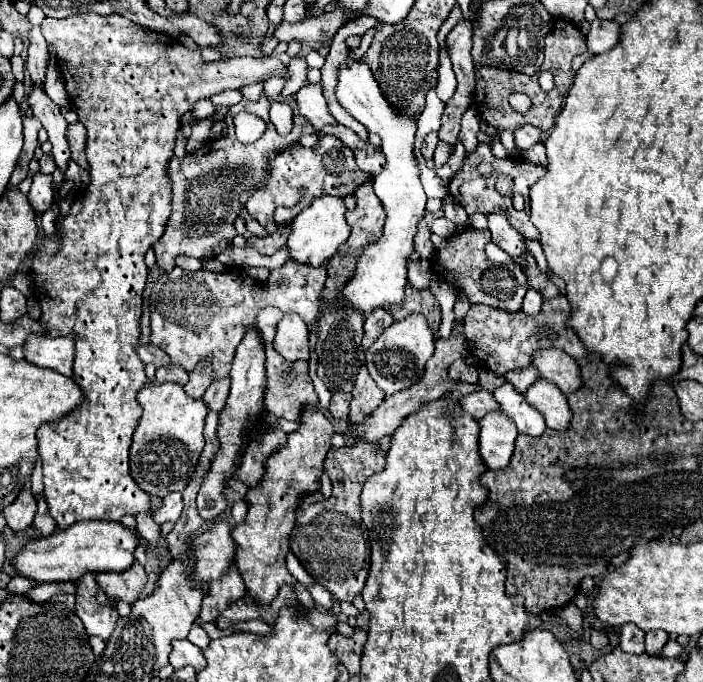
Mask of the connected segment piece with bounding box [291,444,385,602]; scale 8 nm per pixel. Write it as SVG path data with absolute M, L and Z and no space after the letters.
M355 444L353 448L331 450L325 458L325 472L333 484L331 498L323 498L321 492L301 498L297 524L291 534L291 552L301 560L301 566L313 580L327 588L337 600L351 602L361 594L367 580L369 542L361 534L361 510L357 508L357 500L361 484L373 476L373 472L381 472L381 466L385 466L385 452L377 452L377 444Z

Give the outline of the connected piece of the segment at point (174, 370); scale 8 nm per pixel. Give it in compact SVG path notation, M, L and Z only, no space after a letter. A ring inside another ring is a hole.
M171 364L171 366L167 366L167 368L157 368L157 374L155 374L155 378L153 378L149 384L155 386L155 384L173 382L173 384L181 384L181 386L185 386L187 380L189 380L189 374L187 374L181 366Z

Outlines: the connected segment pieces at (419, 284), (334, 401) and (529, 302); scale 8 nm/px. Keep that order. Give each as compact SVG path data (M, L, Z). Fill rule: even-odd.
M409 258L409 262L411 262L411 268L407 270L407 272L409 272L409 282L411 282L417 290L427 288L427 286L429 286L429 280L431 280L431 274L433 274L429 260L411 260L411 258Z
M333 392L331 402L329 402L329 412L331 412L331 416L333 416L333 418L343 418L343 420L347 420L349 402L351 402L351 394Z
M529 288L527 294L525 294L525 300L523 300L523 308L521 308L521 312L533 316L533 314L537 314L537 312L541 310L541 304L543 304L543 296L541 296L537 290Z

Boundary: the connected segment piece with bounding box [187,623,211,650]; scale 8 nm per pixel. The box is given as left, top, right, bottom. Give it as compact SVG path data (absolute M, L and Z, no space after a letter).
M194 623L193 628L191 628L191 632L189 632L189 636L187 636L195 646L201 646L203 650L209 646L209 642L211 642L211 638L207 636L207 632L199 626L199 624Z

